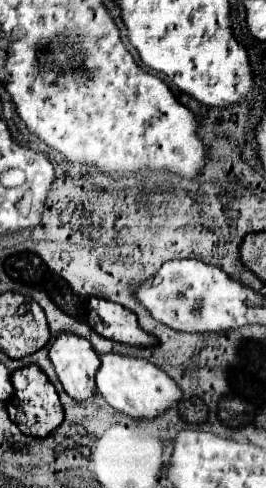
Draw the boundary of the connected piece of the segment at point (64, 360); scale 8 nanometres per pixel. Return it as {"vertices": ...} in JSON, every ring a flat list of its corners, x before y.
{"vertices":[[57,332,49,340,49,360,71,398,87,400,93,396,99,354,91,348,91,342,77,334]]}

